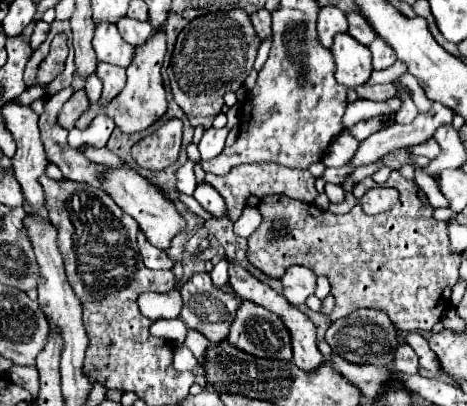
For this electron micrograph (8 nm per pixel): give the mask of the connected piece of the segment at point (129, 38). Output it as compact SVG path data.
M120 18L116 26L118 26L118 32L122 34L122 38L132 46L140 46L152 36L150 22L138 22L138 20L132 20L132 18Z

